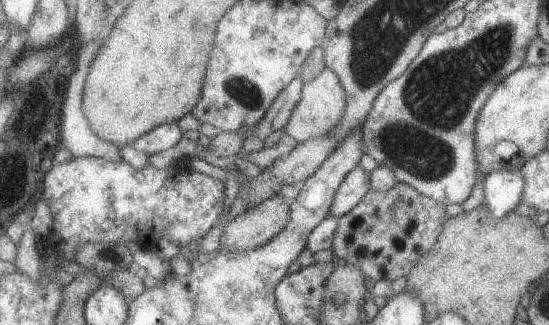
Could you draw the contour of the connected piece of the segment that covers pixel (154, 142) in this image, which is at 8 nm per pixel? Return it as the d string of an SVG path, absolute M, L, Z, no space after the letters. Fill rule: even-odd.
M168 123L139 138L131 146L134 146L139 151L142 150L153 155L179 146L183 136L185 136L185 132L183 132L183 128L179 124Z

